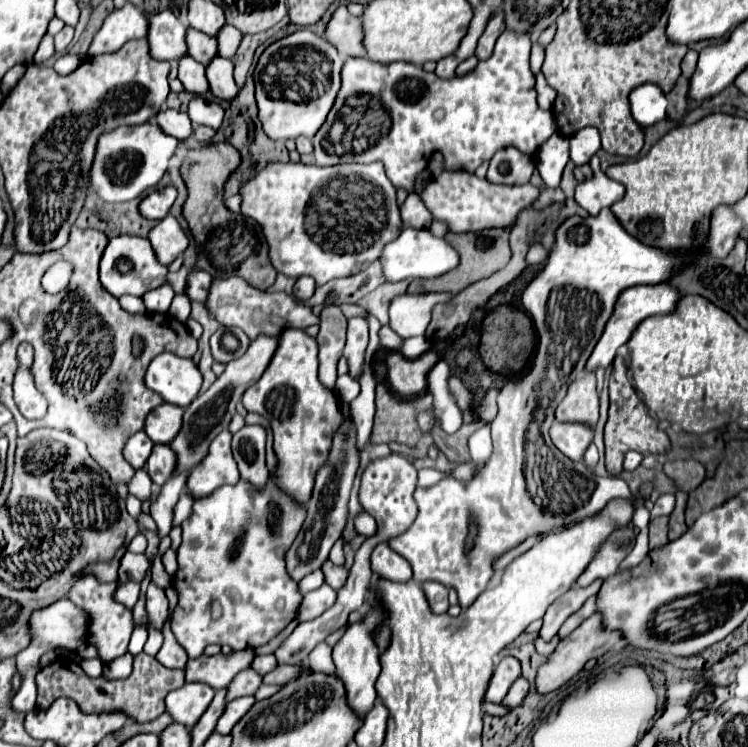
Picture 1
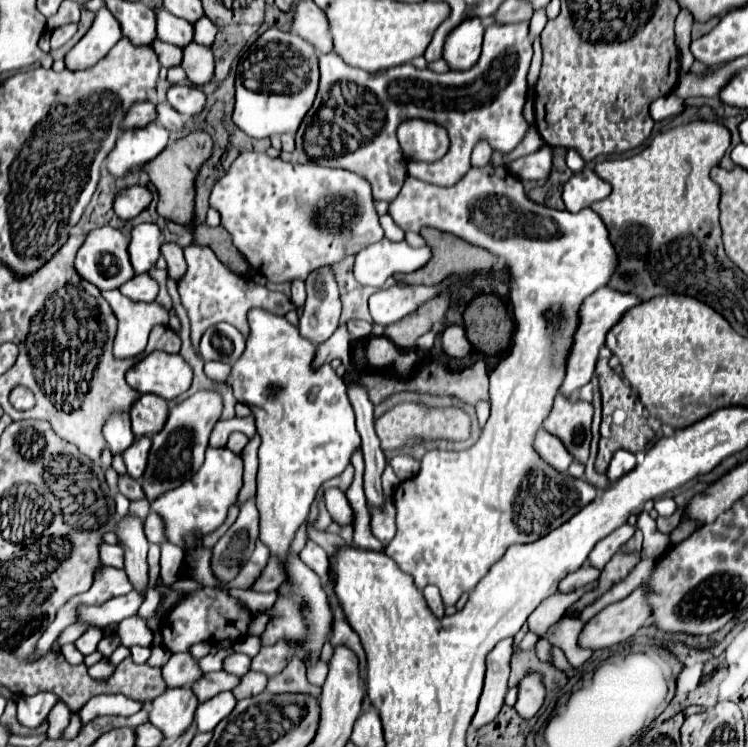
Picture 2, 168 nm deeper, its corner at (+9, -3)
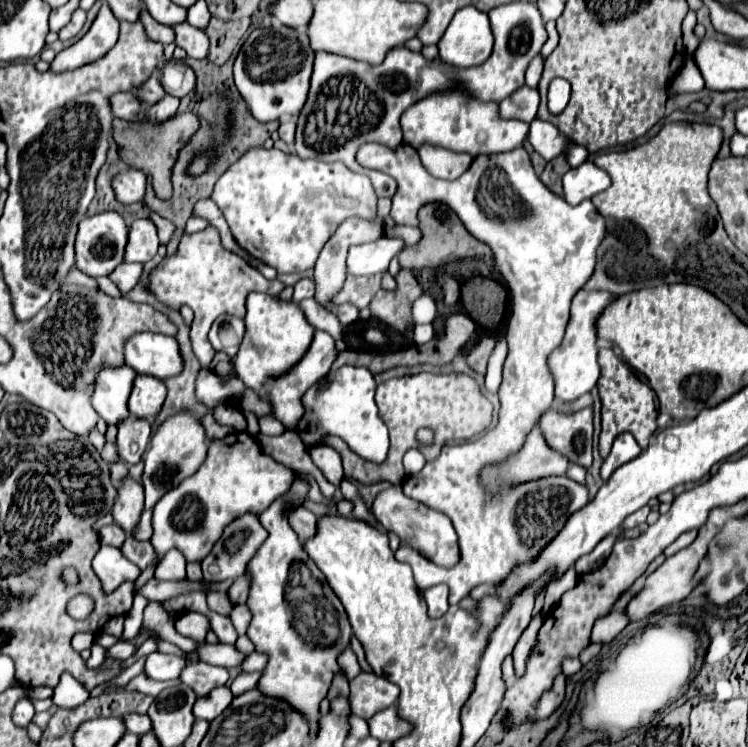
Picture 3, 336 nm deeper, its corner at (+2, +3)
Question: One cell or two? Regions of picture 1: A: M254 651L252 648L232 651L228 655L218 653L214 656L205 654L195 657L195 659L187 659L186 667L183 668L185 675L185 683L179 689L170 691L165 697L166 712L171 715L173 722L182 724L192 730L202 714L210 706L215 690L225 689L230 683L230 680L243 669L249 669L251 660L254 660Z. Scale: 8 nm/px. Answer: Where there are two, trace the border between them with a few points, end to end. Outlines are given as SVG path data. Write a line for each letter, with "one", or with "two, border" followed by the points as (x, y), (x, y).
A: two, border (185, 682), (201, 682), (209, 685), (214, 690)

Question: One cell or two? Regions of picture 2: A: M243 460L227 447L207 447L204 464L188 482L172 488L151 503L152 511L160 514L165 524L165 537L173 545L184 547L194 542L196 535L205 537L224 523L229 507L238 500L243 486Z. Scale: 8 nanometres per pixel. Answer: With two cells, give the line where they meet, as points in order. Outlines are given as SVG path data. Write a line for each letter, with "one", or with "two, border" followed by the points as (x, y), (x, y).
A: one

